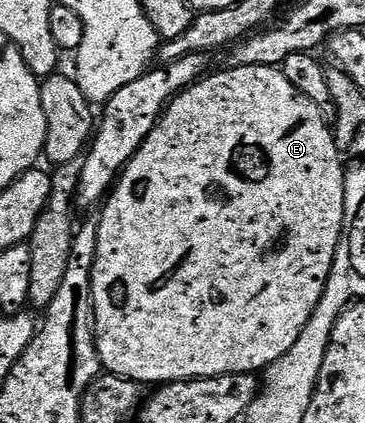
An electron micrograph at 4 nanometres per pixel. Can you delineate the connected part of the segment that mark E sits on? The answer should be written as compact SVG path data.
M245 66L244 68L227 68L223 72L212 71L184 92L179 93L166 108L159 121L155 124L155 129L145 138L145 142L133 154L133 158L123 171L120 172L115 187L111 189L102 205L103 213L97 216L99 229L97 230L97 254L93 262L93 274L91 275L91 305L95 311L95 349L99 355L99 363L110 375L124 376L130 380L136 380L138 384L144 386L162 386L164 384L176 384L178 380L200 380L210 376L232 376L238 372L249 372L259 374L268 368L271 363L277 362L282 355L291 350L297 338L301 335L301 330L305 329L305 324L309 322L323 292L325 292L326 280L329 278L330 268L333 266L334 254L337 253L338 240L342 234L342 224L345 218L345 192L346 180L344 157L335 144L335 133L332 125L323 117L321 110L305 98L285 78L285 74L278 68L266 68L265 66Z

